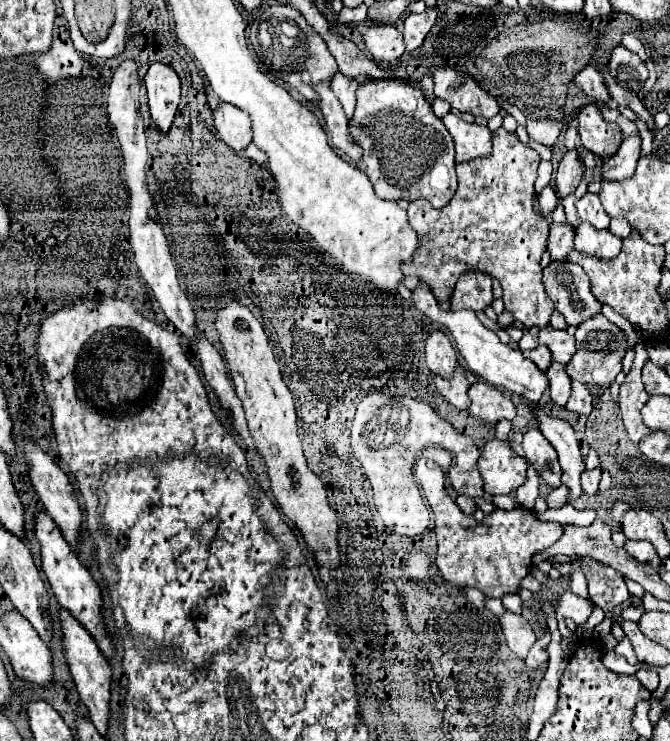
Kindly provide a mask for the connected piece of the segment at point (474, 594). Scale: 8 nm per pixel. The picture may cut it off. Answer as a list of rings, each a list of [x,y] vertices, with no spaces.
[[[465,588],[462,593],[466,596],[468,602],[472,603],[475,607],[484,608],[486,596],[476,588]]]

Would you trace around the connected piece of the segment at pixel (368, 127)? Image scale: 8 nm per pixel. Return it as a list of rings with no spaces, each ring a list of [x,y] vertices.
[[[370,80],[356,90],[356,110],[350,120],[350,134],[362,146],[364,156],[360,168],[364,170],[370,182],[374,184],[374,192],[384,200],[416,200],[424,198],[434,208],[444,208],[456,192],[456,172],[454,172],[454,144],[450,132],[444,128],[442,120],[432,112],[430,102],[424,98],[418,86],[400,80]]]

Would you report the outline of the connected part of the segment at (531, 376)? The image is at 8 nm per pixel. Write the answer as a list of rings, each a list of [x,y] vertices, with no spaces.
[[[418,286],[412,294],[412,302],[434,322],[438,322],[456,342],[458,352],[462,354],[462,358],[466,360],[468,368],[472,372],[476,372],[478,376],[482,376],[486,382],[490,382],[492,386],[504,388],[512,394],[520,394],[526,396],[530,402],[538,402],[542,398],[542,394],[548,388],[548,376],[544,372],[540,372],[540,368],[536,368],[536,364],[532,364],[532,360],[524,358],[524,354],[520,350],[510,348],[510,344],[502,344],[496,336],[494,330],[486,328],[478,316],[474,312],[468,310],[460,310],[460,312],[452,312],[452,310],[442,310],[438,300],[432,296],[428,286]]]

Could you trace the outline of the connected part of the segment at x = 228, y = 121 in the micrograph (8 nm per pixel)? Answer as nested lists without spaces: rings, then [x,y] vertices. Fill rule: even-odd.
[[[218,104],[214,110],[214,130],[236,152],[242,152],[252,142],[248,114],[232,104]]]

